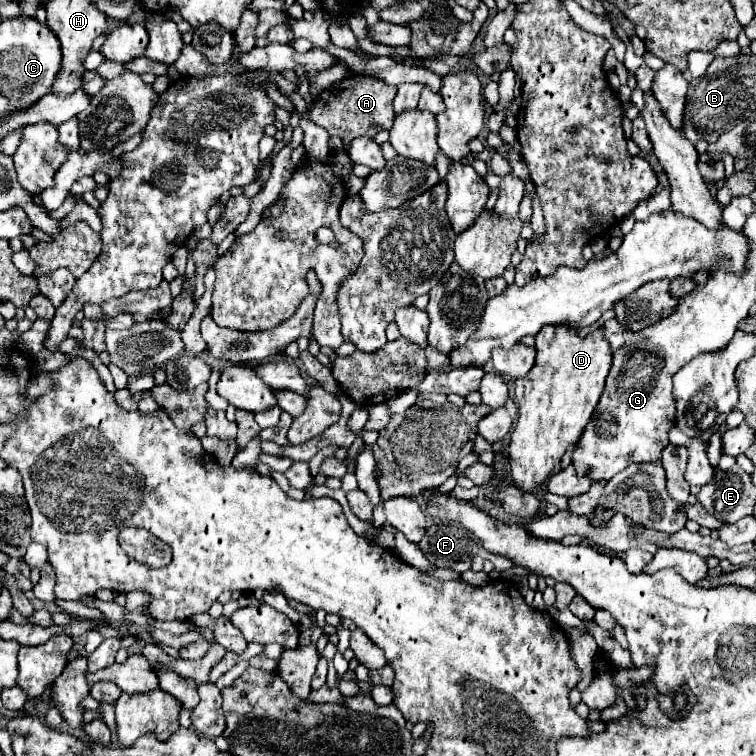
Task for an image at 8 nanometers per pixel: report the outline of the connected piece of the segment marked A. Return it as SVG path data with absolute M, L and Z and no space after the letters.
M352 76L352 78L334 82L332 86L324 88L318 94L318 98L314 100L310 118L314 124L322 126L330 136L338 136L344 142L352 142L354 138L360 138L360 136L374 138L380 130L392 128L394 96L396 96L396 86L390 86L390 84L382 82L380 78Z

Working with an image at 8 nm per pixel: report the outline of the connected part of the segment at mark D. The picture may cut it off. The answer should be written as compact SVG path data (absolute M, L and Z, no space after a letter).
M546 326L536 334L536 352L534 368L514 382L518 422L512 432L508 458L512 480L522 492L534 492L544 484L566 450L578 446L604 392L604 380L612 364L612 350L602 330L580 338L576 330Z

